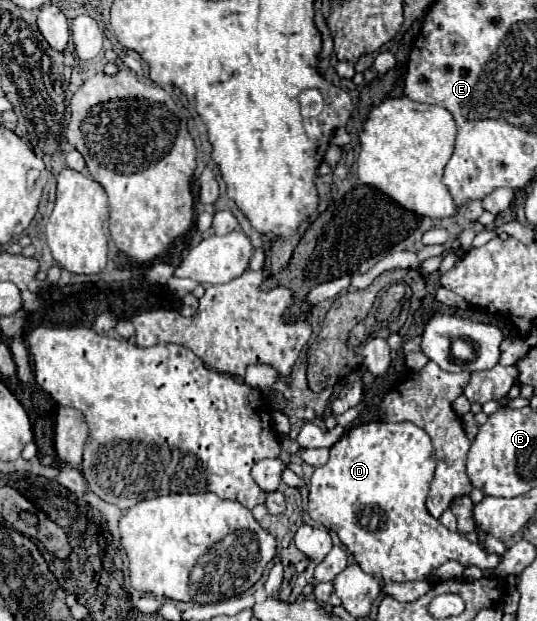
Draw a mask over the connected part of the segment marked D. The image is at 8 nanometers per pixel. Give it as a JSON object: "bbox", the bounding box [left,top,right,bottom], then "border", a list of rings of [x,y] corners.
{"bbox":[309,422,501,582],"border":[[[369,422],[347,430],[341,440],[331,448],[329,462],[315,470],[309,484],[309,516],[333,530],[347,546],[347,552],[359,562],[361,570],[375,576],[381,582],[389,580],[423,580],[449,560],[457,560],[463,566],[477,566],[481,570],[495,568],[501,556],[485,554],[477,542],[469,542],[463,534],[449,532],[439,520],[435,520],[427,508],[425,498],[435,472],[435,452],[425,430],[411,422]]]}

